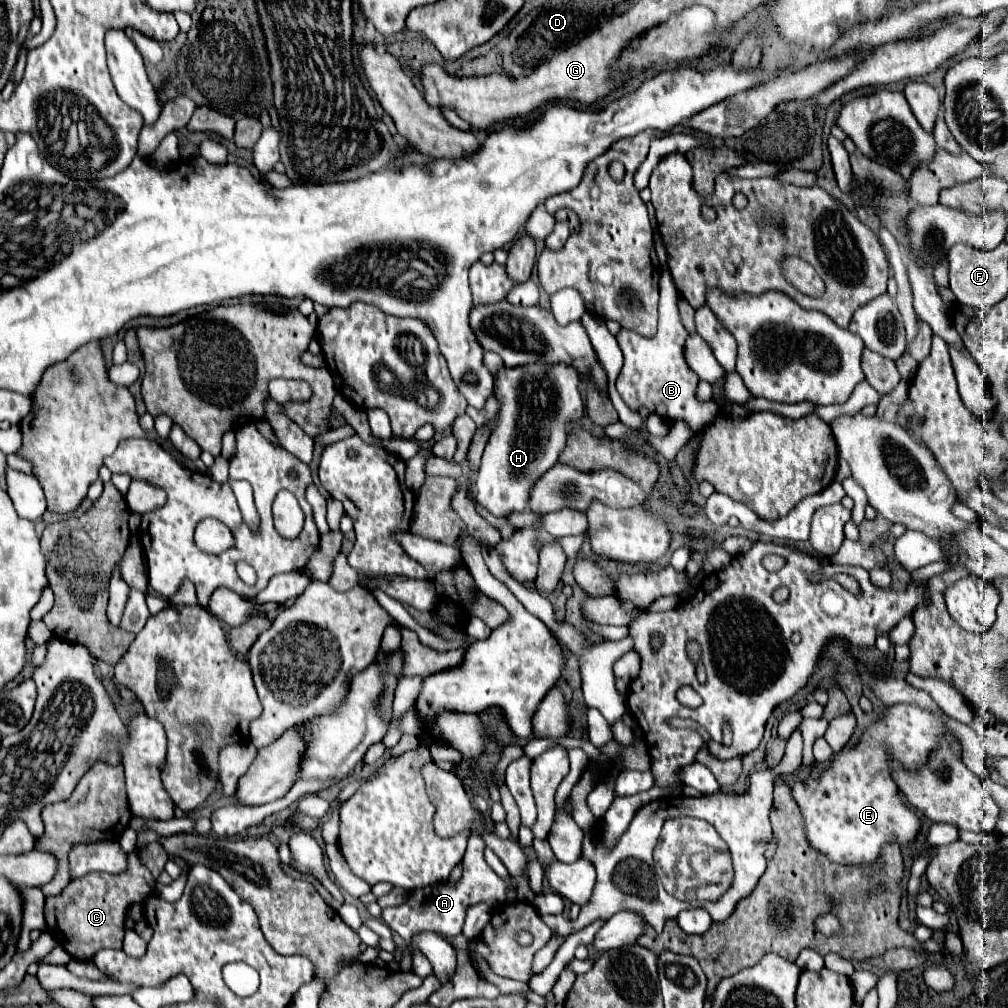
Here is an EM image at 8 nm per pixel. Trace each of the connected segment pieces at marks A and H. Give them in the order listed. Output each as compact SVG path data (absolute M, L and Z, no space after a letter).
M471 835L465 851L465 869L463 875L457 883L433 883L423 889L415 889L409 893L409 897L397 905L397 907L387 907L381 913L381 919L397 931L405 943L411 943L415 935L423 931L433 931L445 937L455 937L461 933L465 913L471 905L477 903L487 903L491 909L497 909L505 903L505 881L495 875L495 871L487 865L485 861L485 841L479 835Z
M527 363L497 373L495 397L499 411L483 453L475 495L495 517L529 507L535 483L557 463L565 449L569 423L579 421L585 411L579 385L579 371L571 363Z

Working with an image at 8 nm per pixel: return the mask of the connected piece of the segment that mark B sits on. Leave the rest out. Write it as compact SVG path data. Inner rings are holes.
M665 269L661 273L659 281L659 331L655 337L641 337L637 333L631 333L629 329L621 329L617 333L617 343L623 351L625 363L621 367L621 373L617 377L617 391L625 405L639 413L639 409L647 409L651 415L657 415L665 421L681 421L691 427L693 433L701 433L705 425L713 423L717 419L721 407L711 401L699 401L697 391L697 375L689 369L683 357L683 345L687 339L687 329L681 321L681 313L677 307L679 291L675 287L675 281L671 273Z

